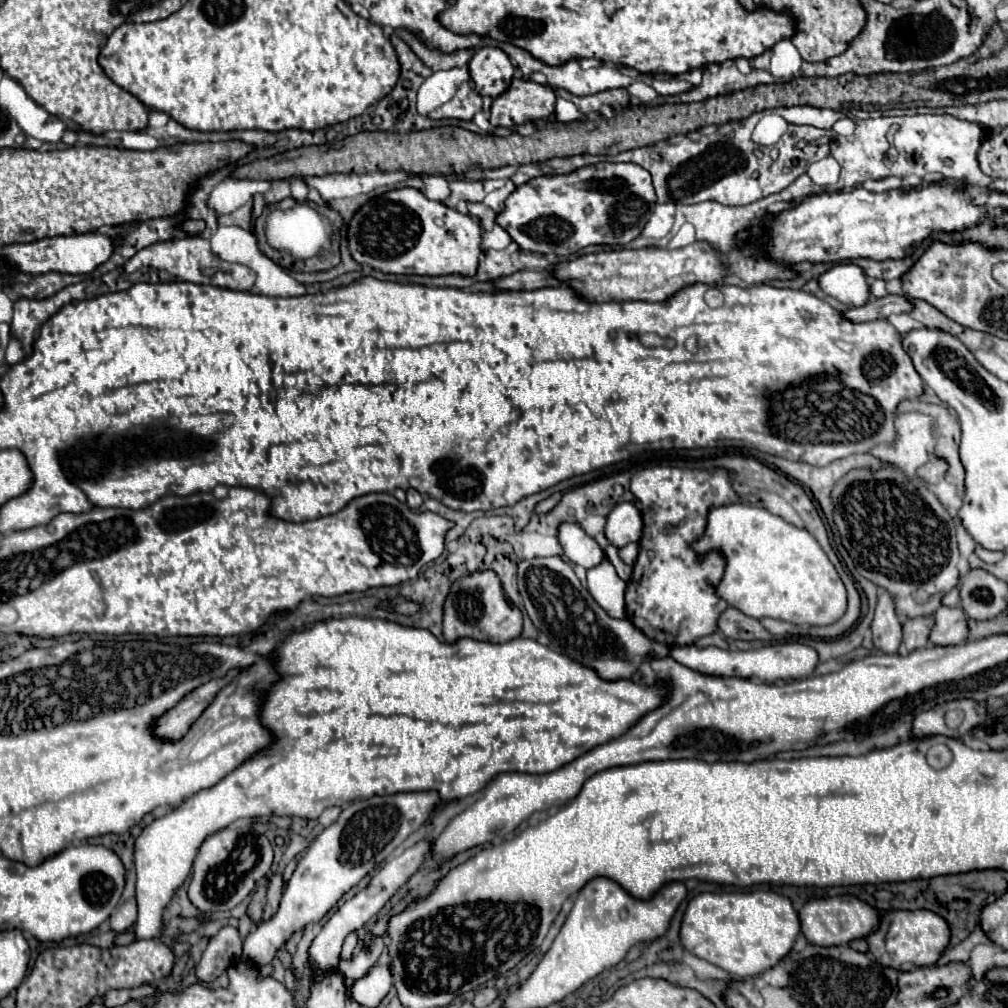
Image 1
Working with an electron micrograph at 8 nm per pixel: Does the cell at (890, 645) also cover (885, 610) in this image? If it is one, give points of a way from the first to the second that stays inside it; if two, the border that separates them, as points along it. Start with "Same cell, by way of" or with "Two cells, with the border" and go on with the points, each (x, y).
Same cell, by way of (894, 628)

